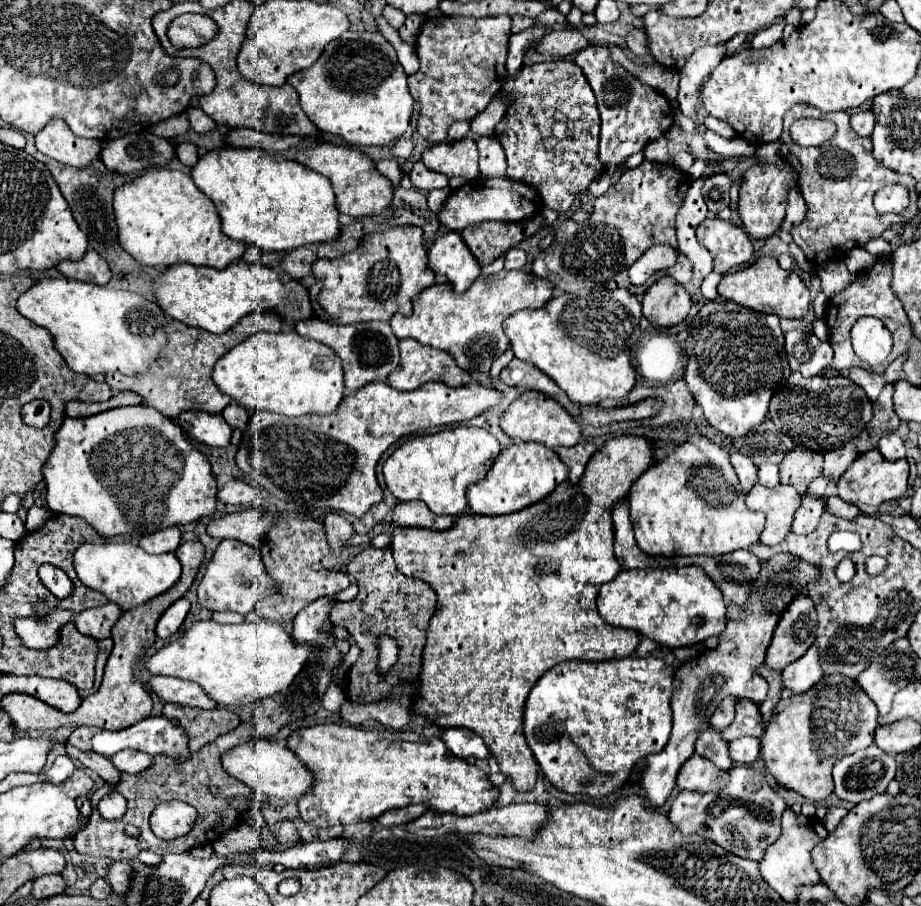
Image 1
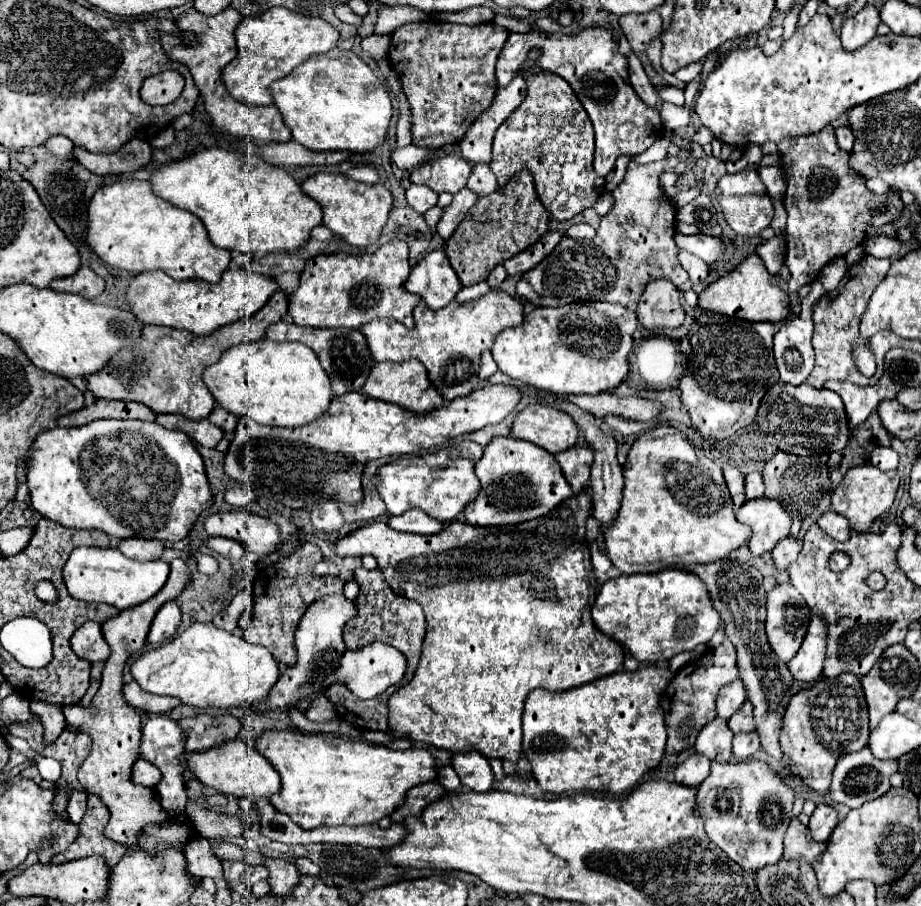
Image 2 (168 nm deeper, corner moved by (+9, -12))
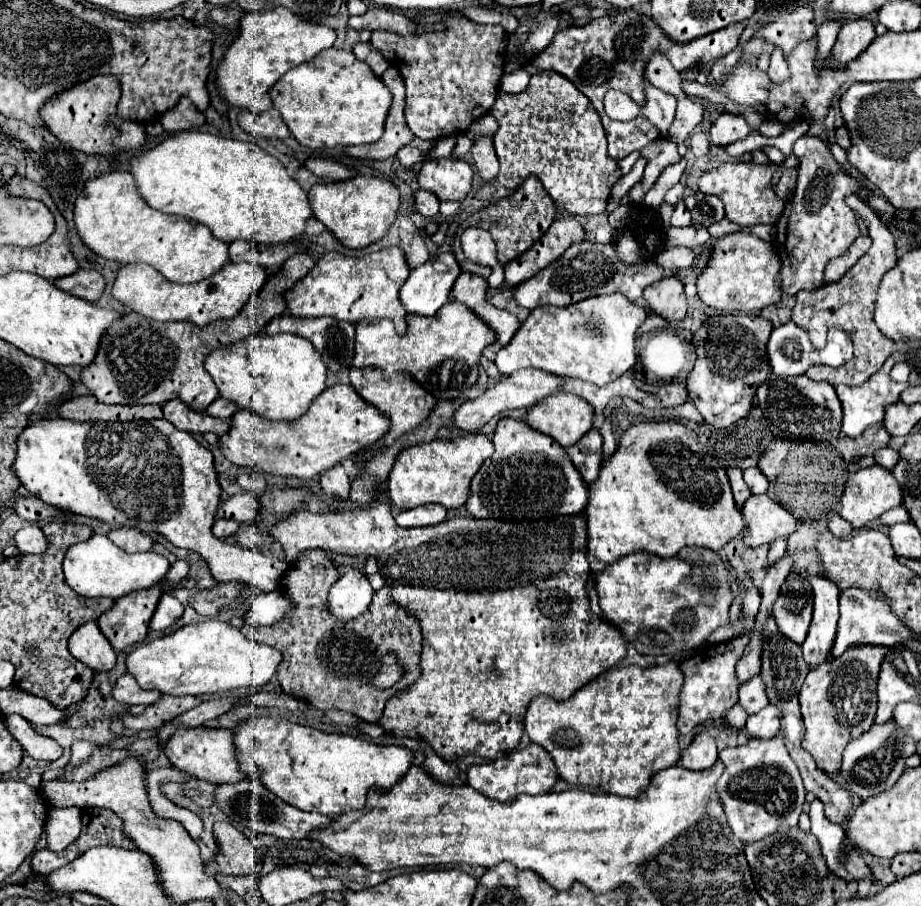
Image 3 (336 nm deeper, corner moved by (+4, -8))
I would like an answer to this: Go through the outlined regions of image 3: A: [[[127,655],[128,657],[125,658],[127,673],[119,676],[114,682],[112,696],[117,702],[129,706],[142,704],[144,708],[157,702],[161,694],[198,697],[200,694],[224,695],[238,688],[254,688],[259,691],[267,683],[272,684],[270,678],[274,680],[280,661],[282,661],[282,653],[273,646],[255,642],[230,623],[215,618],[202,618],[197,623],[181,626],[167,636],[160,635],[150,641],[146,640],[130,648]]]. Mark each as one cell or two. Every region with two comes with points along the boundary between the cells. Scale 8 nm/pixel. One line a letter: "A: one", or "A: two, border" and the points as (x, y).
A: two, border (127, 673), (141, 687), (155, 689), (161, 693)

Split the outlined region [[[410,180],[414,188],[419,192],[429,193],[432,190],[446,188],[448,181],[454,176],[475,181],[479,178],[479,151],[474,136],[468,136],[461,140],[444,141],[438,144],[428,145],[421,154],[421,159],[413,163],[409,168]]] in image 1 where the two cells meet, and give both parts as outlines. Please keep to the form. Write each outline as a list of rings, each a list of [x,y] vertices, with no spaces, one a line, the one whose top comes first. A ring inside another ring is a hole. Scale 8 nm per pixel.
[[[474,136],[428,145],[421,154],[421,162],[429,170],[442,173],[449,179],[461,176],[475,181],[480,175],[479,151]]]
[[[418,159],[413,163],[413,167],[409,168],[410,180],[414,188],[419,192],[429,193],[432,190],[440,190],[446,188],[449,184],[449,178],[442,173],[429,170],[426,165]]]

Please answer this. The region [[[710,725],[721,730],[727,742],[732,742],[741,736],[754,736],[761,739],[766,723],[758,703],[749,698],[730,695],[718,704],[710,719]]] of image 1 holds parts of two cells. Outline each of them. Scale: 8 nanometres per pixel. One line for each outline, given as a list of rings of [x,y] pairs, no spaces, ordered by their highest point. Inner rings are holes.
[[[730,695],[726,696],[726,698],[718,704],[716,711],[712,714],[712,719],[710,719],[711,727],[722,731],[724,728],[730,726],[736,715],[735,708],[737,700],[739,700],[738,697]]]
[[[739,698],[735,712],[734,721],[722,730],[723,738],[727,742],[737,740],[741,736],[754,736],[761,739],[766,723],[760,705],[749,698]]]

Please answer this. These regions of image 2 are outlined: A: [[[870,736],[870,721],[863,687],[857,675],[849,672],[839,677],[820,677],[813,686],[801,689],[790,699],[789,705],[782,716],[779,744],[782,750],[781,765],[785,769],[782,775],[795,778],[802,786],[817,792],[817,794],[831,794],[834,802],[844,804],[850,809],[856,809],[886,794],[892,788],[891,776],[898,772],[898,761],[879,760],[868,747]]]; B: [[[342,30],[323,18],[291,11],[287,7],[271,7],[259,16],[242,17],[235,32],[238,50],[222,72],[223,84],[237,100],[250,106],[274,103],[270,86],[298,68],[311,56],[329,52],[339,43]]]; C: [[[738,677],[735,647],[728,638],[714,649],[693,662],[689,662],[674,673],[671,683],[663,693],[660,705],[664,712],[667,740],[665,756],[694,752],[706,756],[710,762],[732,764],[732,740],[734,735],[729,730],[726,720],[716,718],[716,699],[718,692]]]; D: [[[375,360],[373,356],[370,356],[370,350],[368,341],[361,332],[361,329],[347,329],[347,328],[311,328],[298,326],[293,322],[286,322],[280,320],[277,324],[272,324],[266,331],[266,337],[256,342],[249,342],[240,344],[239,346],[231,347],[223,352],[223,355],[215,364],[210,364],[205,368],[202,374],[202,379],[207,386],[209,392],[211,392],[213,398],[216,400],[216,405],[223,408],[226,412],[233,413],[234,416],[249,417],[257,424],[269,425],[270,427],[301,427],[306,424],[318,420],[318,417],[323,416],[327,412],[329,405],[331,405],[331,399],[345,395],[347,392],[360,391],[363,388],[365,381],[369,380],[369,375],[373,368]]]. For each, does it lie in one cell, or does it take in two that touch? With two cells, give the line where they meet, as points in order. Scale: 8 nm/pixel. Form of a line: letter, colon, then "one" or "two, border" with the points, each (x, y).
A: two, border (867, 747), (849, 752), (836, 762), (831, 772), (828, 792)
B: one
C: two, border (715, 718), (697, 734), (692, 750)
D: two, border (265, 337), (274, 341), (298, 341), (307, 345), (314, 352), (327, 373), (334, 396)

